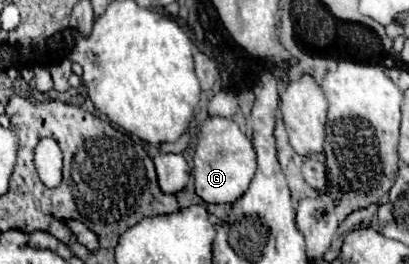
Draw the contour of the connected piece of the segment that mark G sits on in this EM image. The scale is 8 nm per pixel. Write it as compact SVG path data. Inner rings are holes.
M209 116L199 128L197 150L193 156L193 178L197 196L205 202L231 204L245 194L255 170L257 162L251 140L239 130L239 126L231 118Z

